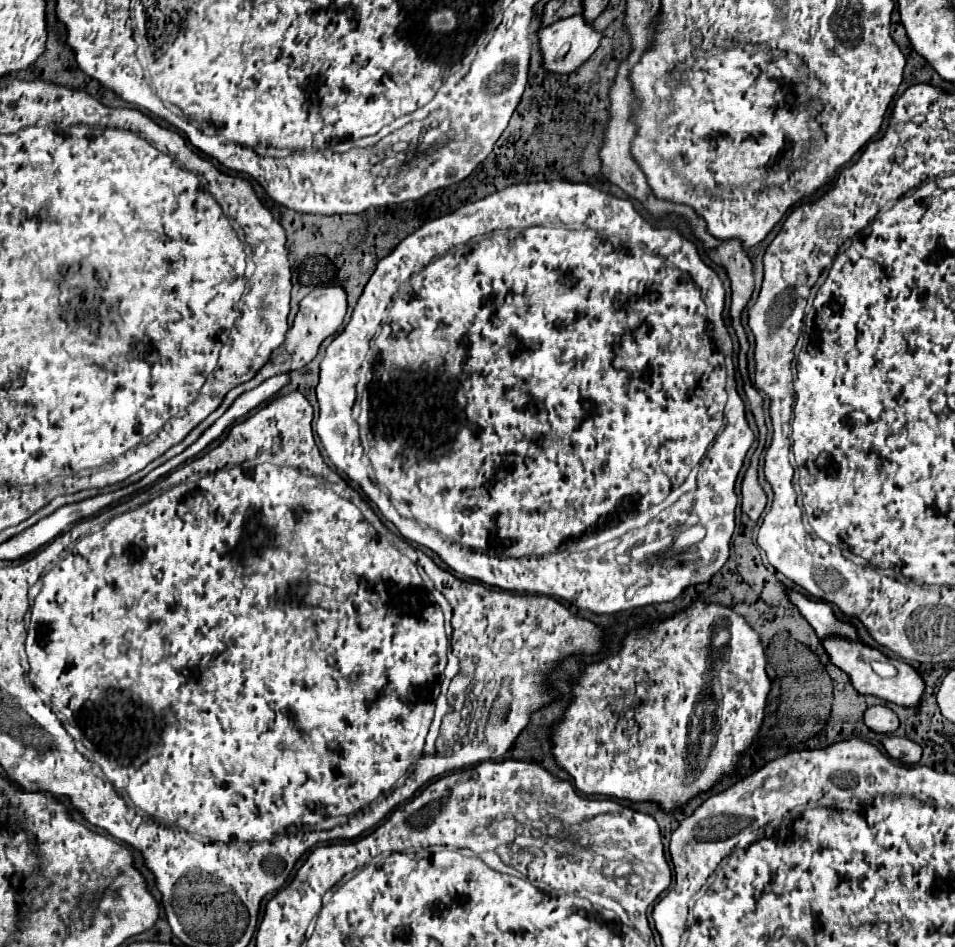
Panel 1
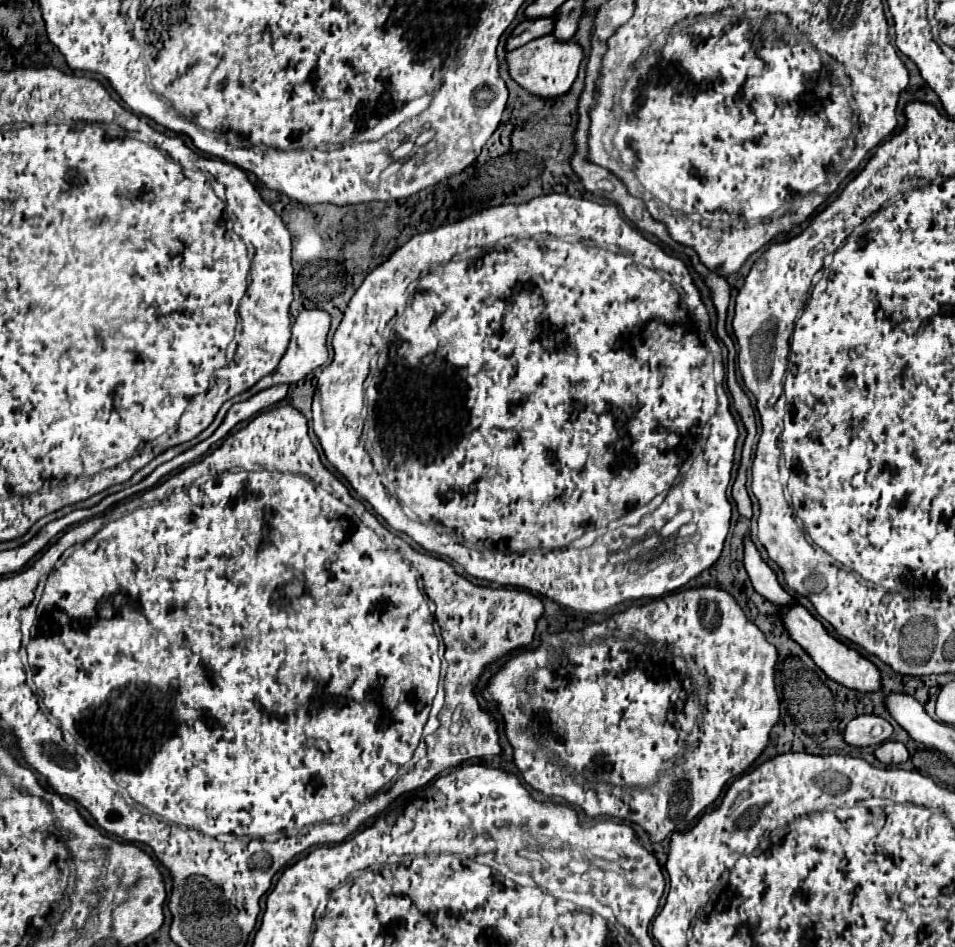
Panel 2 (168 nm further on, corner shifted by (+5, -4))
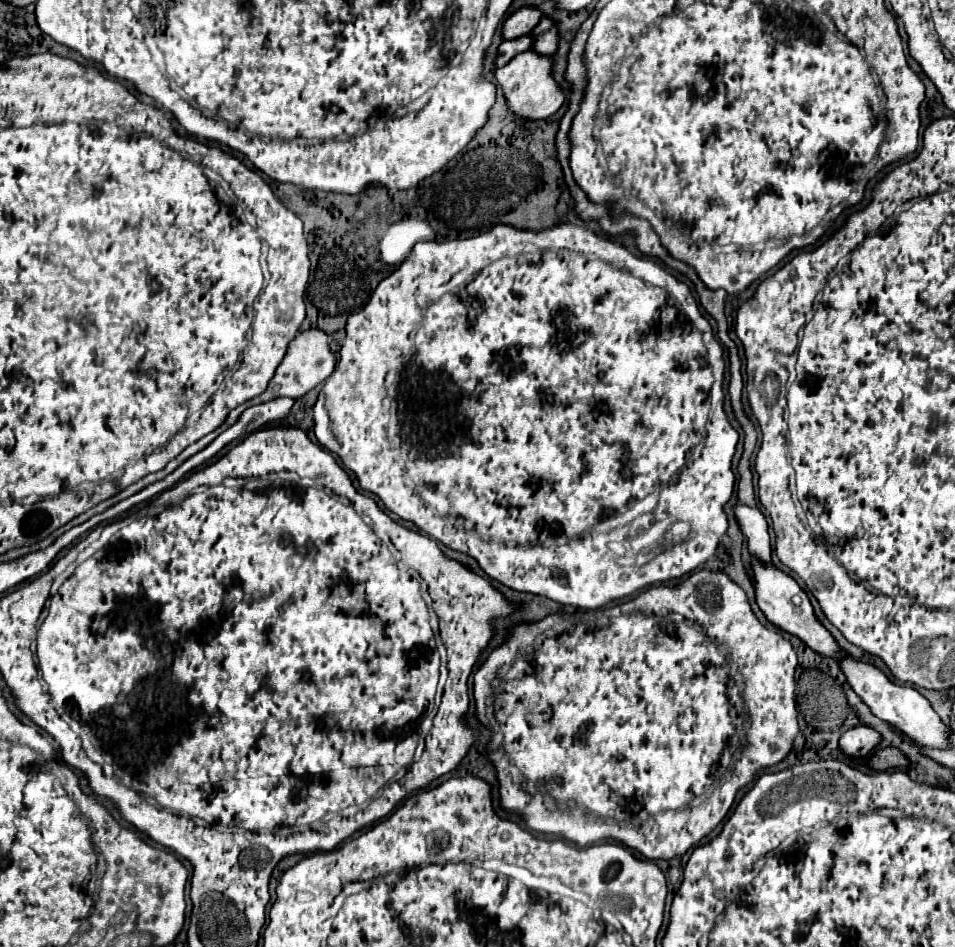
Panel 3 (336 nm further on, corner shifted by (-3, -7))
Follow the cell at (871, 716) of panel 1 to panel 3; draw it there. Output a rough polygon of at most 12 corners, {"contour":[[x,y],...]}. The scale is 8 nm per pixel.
{"contour":[[868,726],[840,736],[840,750],[852,758],[868,756],[880,734]]}

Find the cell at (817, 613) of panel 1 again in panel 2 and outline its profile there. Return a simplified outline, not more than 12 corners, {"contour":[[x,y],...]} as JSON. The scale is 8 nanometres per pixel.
{"contour":[[746,537],[744,567],[754,589],[782,609],[798,601]]}

